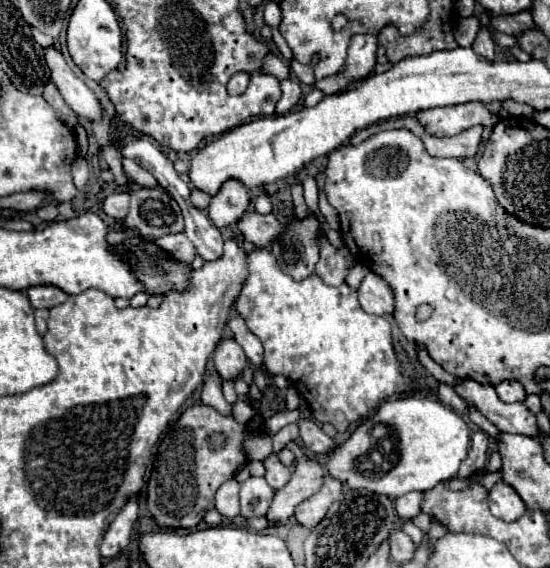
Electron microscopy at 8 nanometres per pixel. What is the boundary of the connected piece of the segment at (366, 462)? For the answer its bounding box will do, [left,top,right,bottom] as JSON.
[325,397,471,499]

